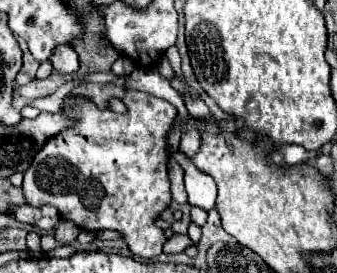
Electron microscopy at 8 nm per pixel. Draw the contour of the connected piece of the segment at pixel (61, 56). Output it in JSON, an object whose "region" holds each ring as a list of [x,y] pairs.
{"region":[[[60,44],[54,48],[50,62],[54,66],[54,70],[58,70],[60,74],[74,74],[78,70],[78,54],[74,52],[74,48],[70,44]]]}

